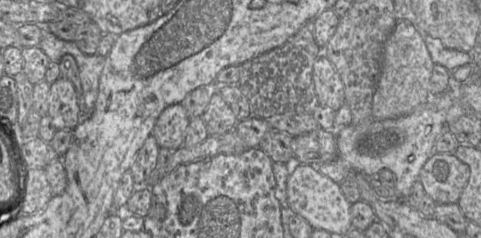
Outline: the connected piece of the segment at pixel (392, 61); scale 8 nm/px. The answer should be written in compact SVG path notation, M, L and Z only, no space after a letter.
M397 22L386 40L382 53L380 76L372 101L375 120L407 116L430 101L430 78L434 63L426 43L411 22Z

